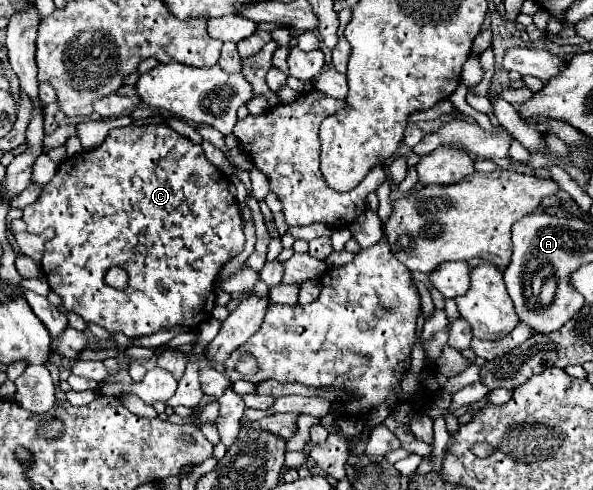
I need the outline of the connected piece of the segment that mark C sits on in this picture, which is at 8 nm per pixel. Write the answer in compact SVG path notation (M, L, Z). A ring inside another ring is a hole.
M128 125L128 127L110 129L108 137L104 139L104 143L100 147L82 151L82 153L78 153L74 157L68 157L60 163L54 179L46 187L42 187L40 197L34 203L24 207L24 217L22 219L28 225L28 233L40 235L48 227L52 227L56 231L56 235L50 241L46 241L44 257L40 261L40 267L42 267L42 273L44 273L50 289L62 299L62 305L68 311L78 313L84 321L102 325L110 333L124 333L130 339L146 337L146 335L158 333L160 329L170 329L172 325L192 329L192 327L198 327L200 323L208 321L210 315L212 315L212 309L216 305L216 291L214 291L216 275L218 275L218 271L222 269L224 263L228 263L232 257L236 257L244 249L244 231L242 231L244 223L242 223L240 207L228 191L228 177L218 173L218 169L206 159L200 145L194 145L192 141L180 137L168 125L142 125L142 127ZM114 265L122 267L128 273L128 287L122 289L122 291L106 285L106 281L104 281L106 271Z

